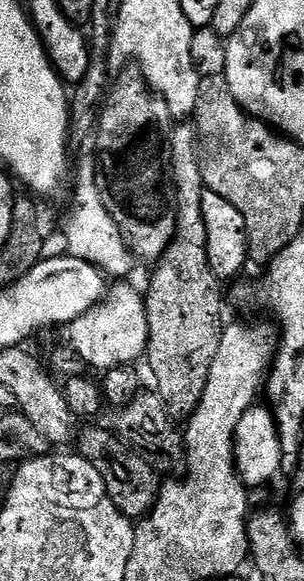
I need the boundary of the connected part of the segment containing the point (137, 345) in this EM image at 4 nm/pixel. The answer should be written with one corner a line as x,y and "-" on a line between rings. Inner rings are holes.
117,283
108,290
107,296
97,308
84,313
68,326
68,344
93,369
104,371
120,365
133,365
146,356
149,348
149,324
142,290
129,283
-
77,352
77,353
76,353

